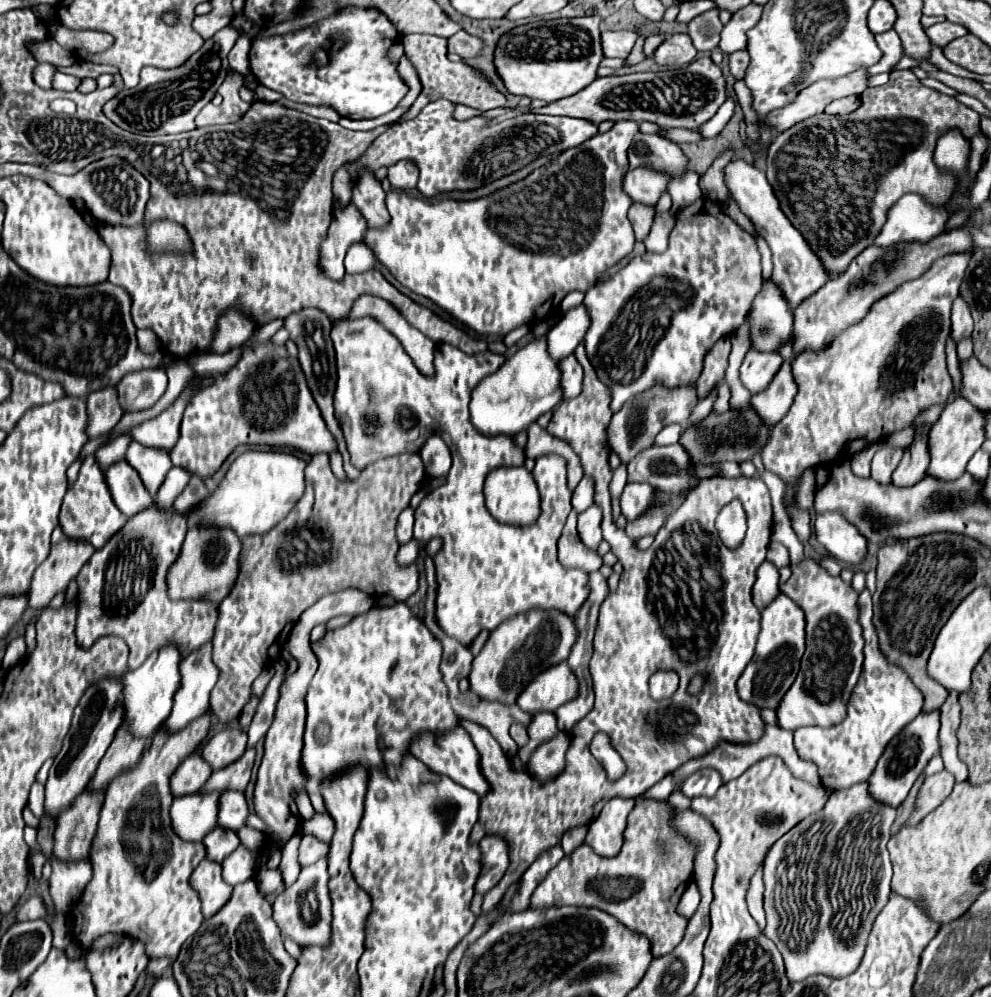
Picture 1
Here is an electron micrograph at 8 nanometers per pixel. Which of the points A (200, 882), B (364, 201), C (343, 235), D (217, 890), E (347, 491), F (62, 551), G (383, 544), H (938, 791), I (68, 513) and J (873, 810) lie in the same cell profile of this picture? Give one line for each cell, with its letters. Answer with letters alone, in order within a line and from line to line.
A D
B
C
E G
F
H
I
J

